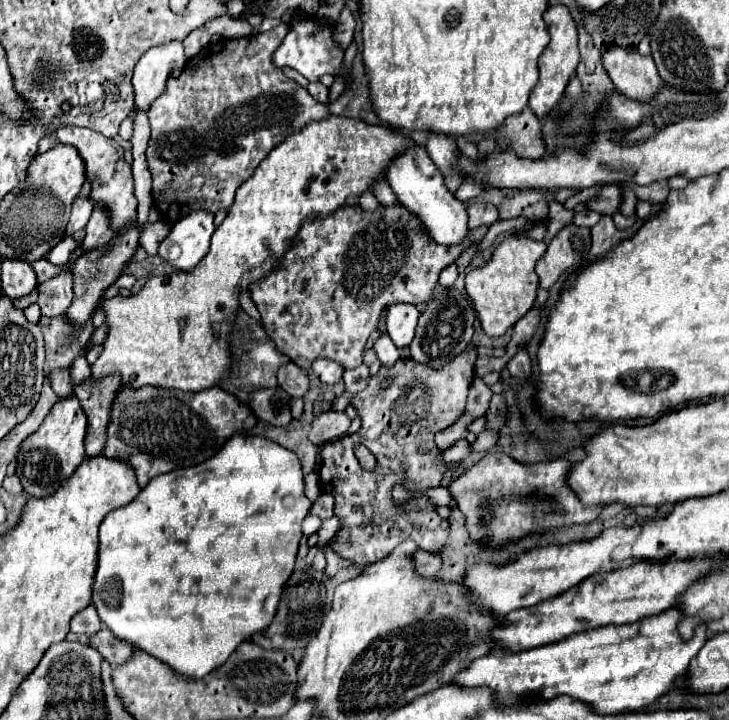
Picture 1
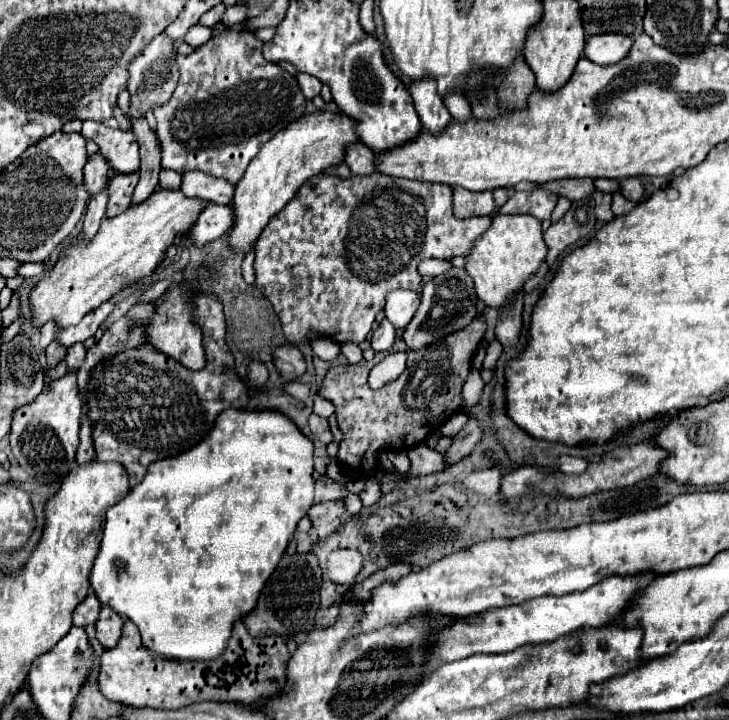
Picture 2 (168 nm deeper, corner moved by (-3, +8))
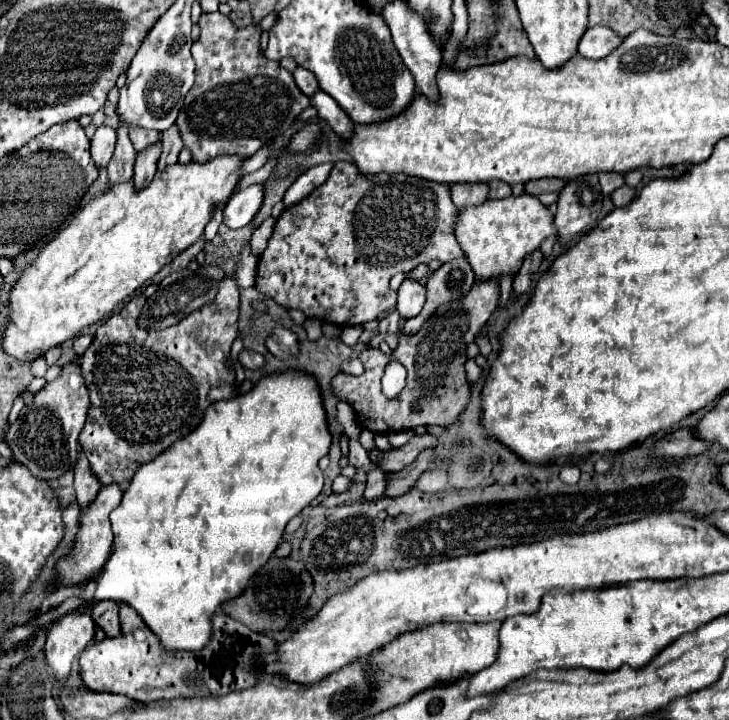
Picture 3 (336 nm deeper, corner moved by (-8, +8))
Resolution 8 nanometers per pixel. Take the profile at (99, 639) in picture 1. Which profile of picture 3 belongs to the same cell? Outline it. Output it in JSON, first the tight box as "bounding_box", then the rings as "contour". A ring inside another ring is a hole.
{"bounding_box":[91,601,119,637],"contour":[[[99,601],[91,609],[93,621],[105,631],[107,637],[117,637],[119,635],[119,605],[115,601]]]}

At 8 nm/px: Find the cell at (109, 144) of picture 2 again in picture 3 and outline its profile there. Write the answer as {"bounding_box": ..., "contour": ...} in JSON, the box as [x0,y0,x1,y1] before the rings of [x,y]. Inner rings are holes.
{"bounding_box":[129,129,159,151],"contour":[[[131,129],[129,131],[129,137],[131,137],[131,143],[135,147],[135,151],[141,151],[141,149],[147,149],[147,145],[153,145],[155,141],[159,141],[159,133],[157,131],[151,131],[151,129]]]}

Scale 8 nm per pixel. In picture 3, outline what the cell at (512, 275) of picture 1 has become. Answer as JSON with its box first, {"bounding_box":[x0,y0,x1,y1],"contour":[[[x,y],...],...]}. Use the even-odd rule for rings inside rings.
{"bounding_box":[455,193,555,281],"contour":[[[529,193],[519,197],[511,195],[499,201],[489,199],[483,205],[459,211],[455,235],[479,281],[499,279],[503,275],[515,277],[523,265],[523,259],[537,251],[547,237],[555,235],[553,213]]]}

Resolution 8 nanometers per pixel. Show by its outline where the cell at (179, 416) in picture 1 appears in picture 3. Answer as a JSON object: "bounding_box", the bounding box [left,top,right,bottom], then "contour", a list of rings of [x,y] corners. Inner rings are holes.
{"bounding_box":[79,277,239,491],"contour":[[[225,277],[221,283],[219,283],[219,291],[217,291],[217,297],[211,305],[203,305],[203,309],[197,309],[195,313],[189,313],[183,321],[179,321],[177,325],[171,325],[167,329],[161,329],[161,331],[145,331],[145,329],[139,329],[137,327],[137,317],[139,317],[139,311],[145,303],[145,297],[143,295],[137,295],[133,297],[123,309],[121,313],[109,317],[95,333],[95,341],[89,345],[89,349],[85,351],[85,355],[81,357],[81,371],[83,371],[83,377],[85,377],[85,383],[87,383],[87,389],[89,389],[89,395],[91,395],[91,409],[87,413],[87,421],[85,421],[85,427],[79,435],[79,443],[81,447],[85,449],[87,457],[89,457],[89,463],[91,463],[91,469],[93,473],[99,477],[99,481],[103,485],[107,483],[119,483],[123,491],[127,491],[129,487],[129,481],[131,477],[135,475],[135,471],[145,463],[145,461],[151,461],[155,459],[159,453],[163,453],[165,449],[169,449],[175,441],[187,437],[201,421],[203,421],[203,415],[205,415],[205,409],[215,403],[215,401],[227,401],[227,399],[235,399],[235,395],[239,395],[239,387],[235,385],[235,375],[231,371],[225,369],[225,359],[231,355],[231,345],[233,341],[237,339],[237,315],[239,315],[239,291],[237,291],[237,285],[231,277]]]}

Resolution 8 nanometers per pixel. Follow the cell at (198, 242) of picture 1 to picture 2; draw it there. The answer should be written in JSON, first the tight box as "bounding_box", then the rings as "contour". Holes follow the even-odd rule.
{"bounding_box":[198,205,234,241],"contour":[[[208,205],[206,211],[200,215],[198,219],[198,225],[200,225],[200,231],[208,241],[214,241],[218,237],[222,237],[234,223],[234,211],[230,205]]]}

